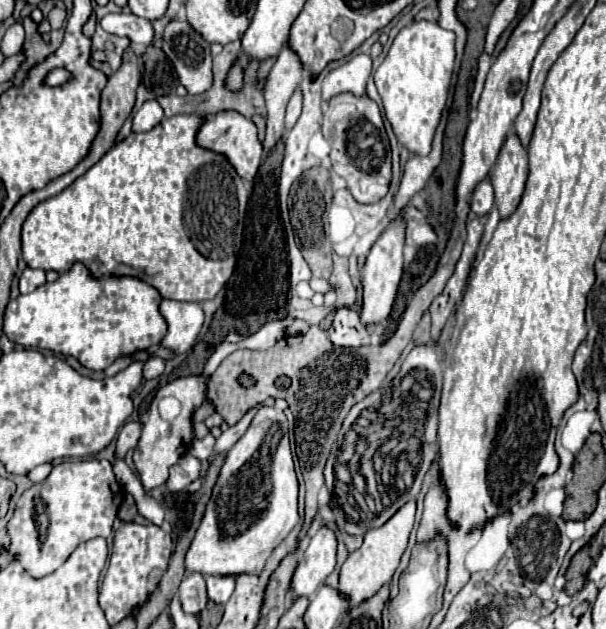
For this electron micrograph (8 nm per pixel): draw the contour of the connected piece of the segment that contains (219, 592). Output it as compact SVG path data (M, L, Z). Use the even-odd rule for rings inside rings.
M231 575L227 579L205 577L205 583L207 583L209 601L213 601L213 603L227 603L235 589L235 577L231 577Z

